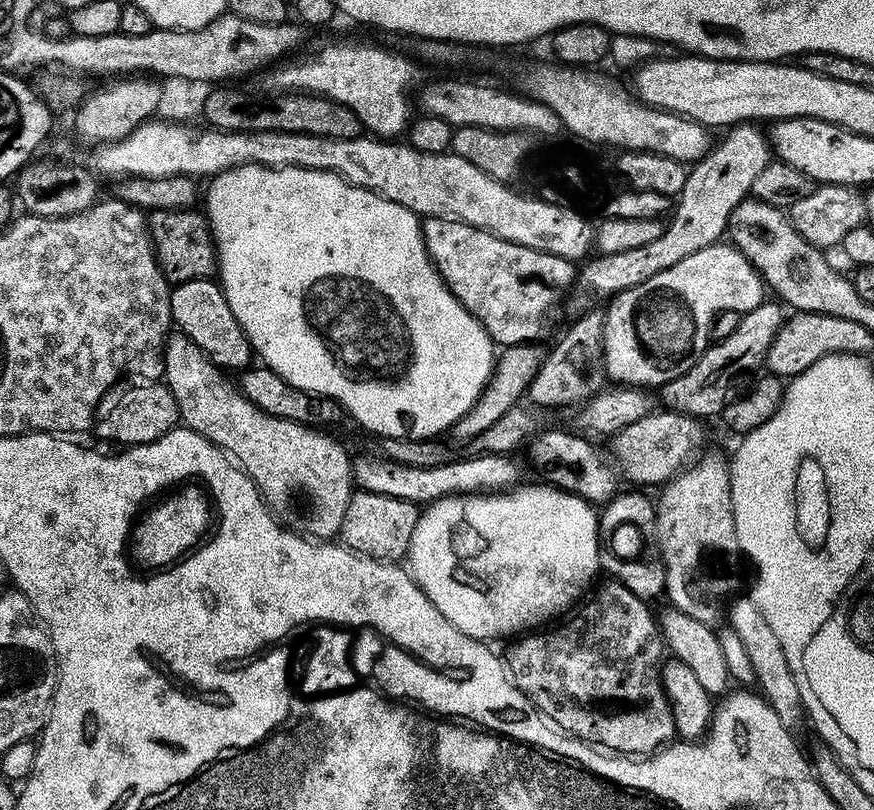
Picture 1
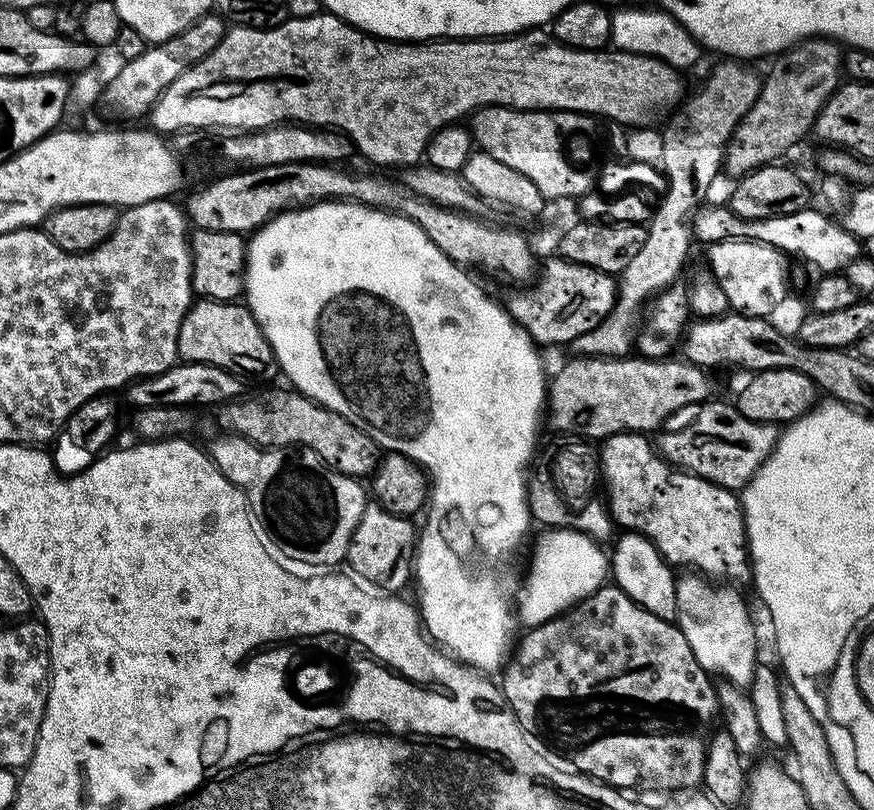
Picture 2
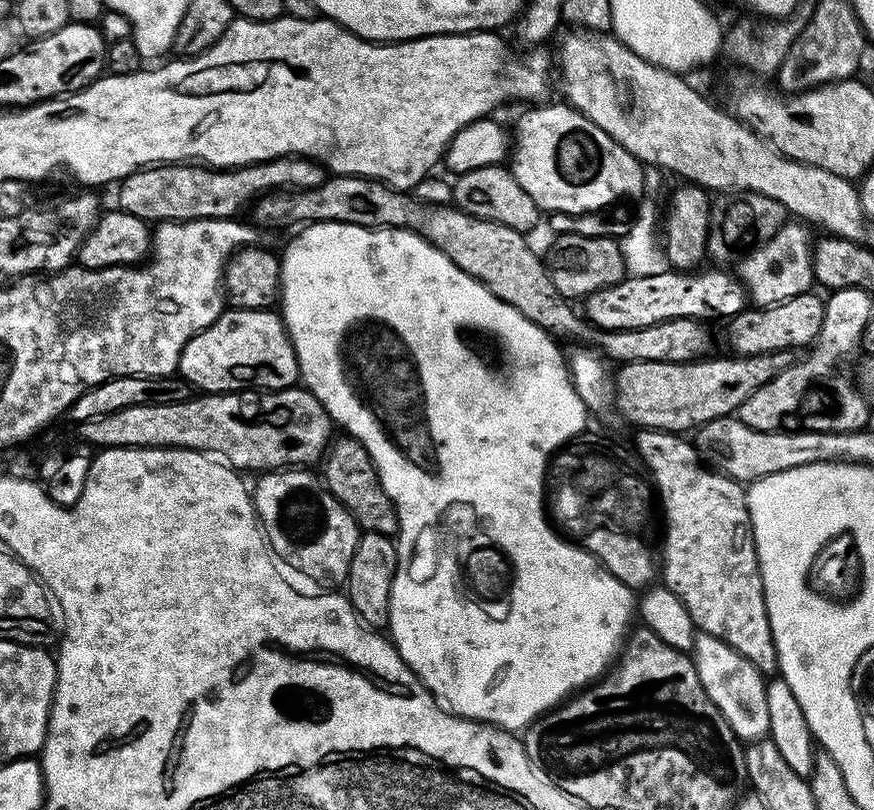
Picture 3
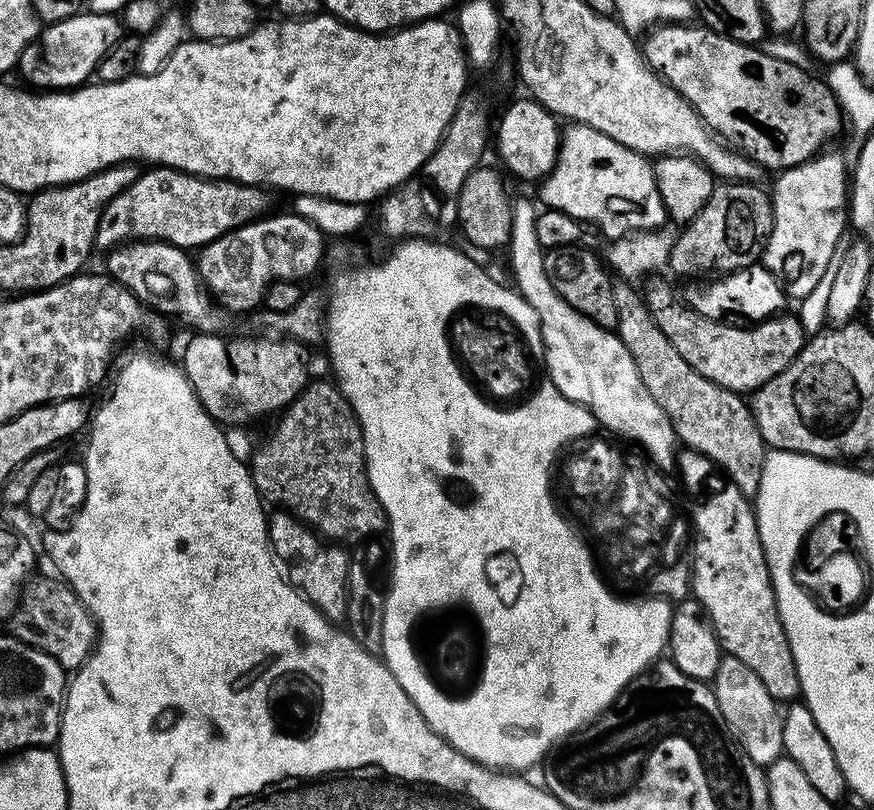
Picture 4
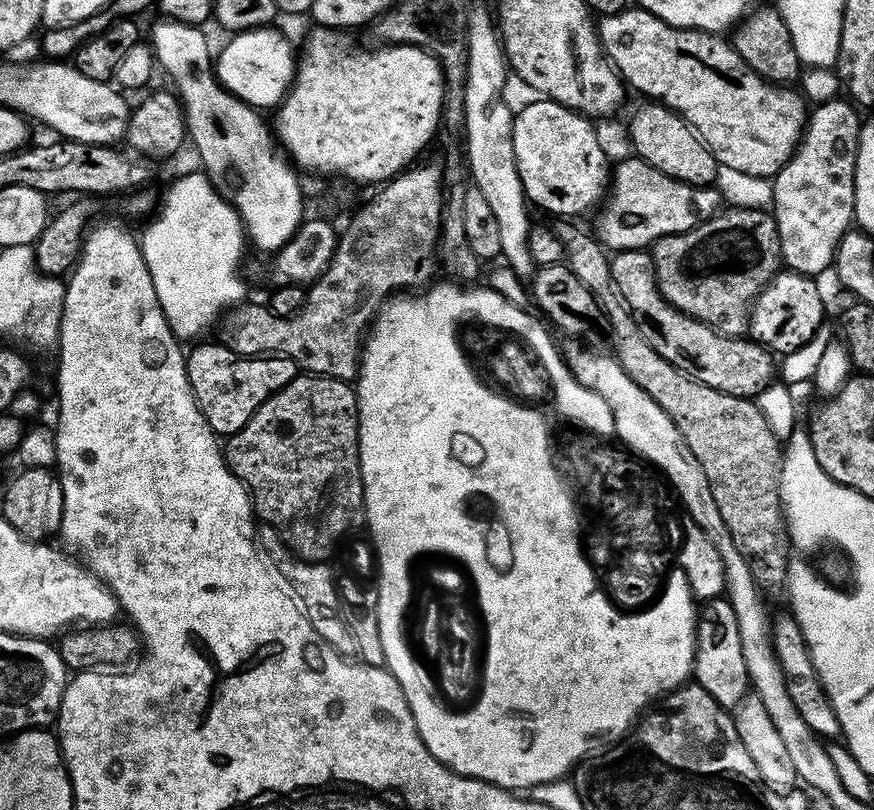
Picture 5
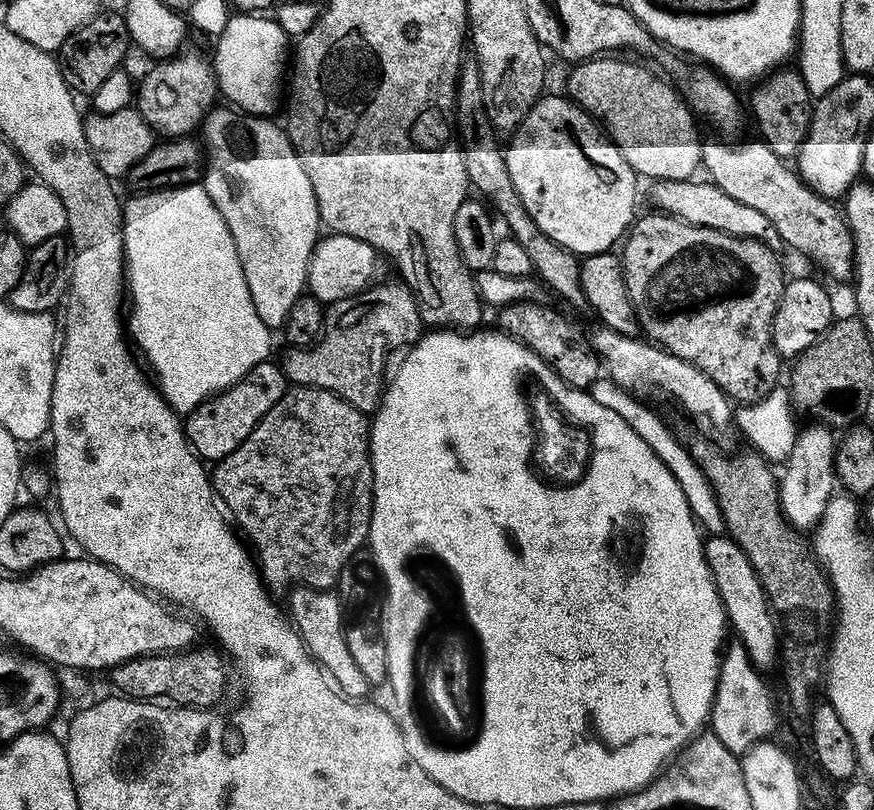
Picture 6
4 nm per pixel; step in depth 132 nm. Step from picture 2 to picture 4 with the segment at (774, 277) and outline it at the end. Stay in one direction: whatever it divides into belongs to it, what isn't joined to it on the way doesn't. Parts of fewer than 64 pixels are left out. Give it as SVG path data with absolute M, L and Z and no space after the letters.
M834 154L824 155L781 171L770 194L773 222L762 264L769 272L784 275L792 283L796 298L812 290L822 277L848 222L847 211L843 209L848 200L848 166Z

